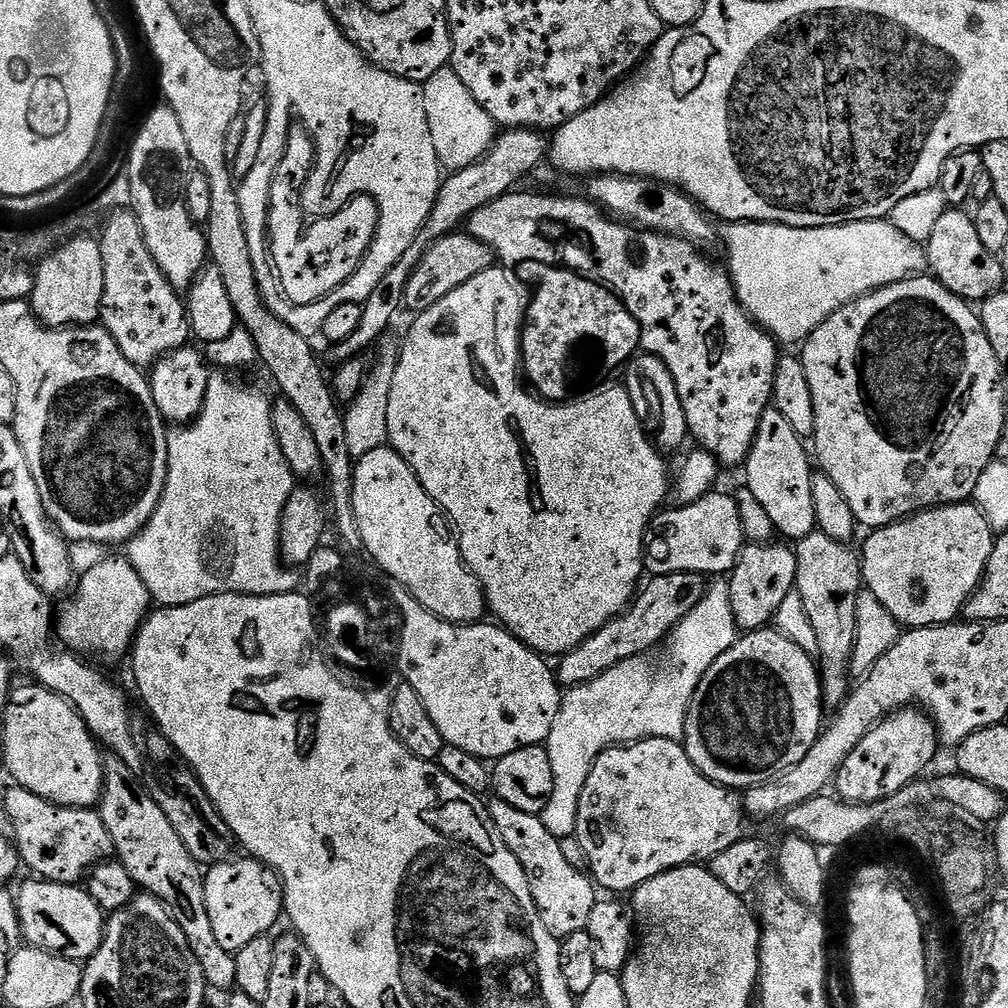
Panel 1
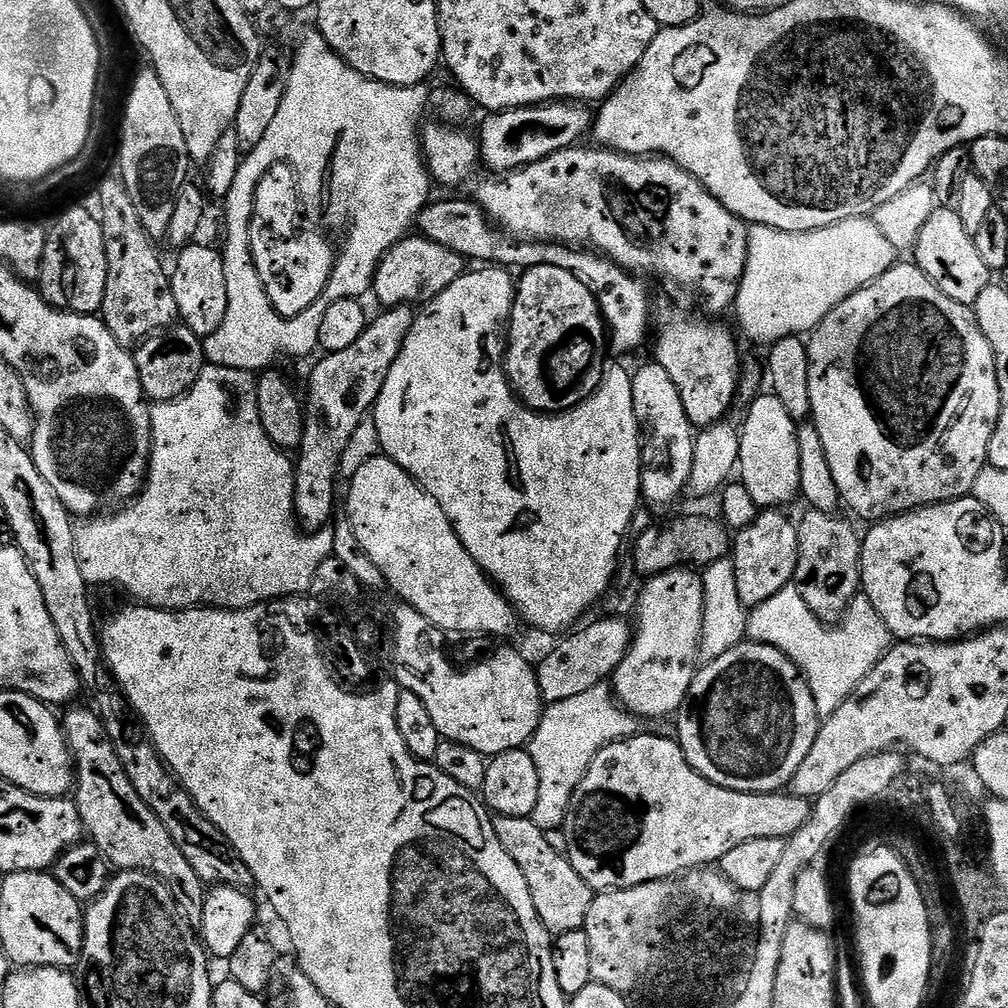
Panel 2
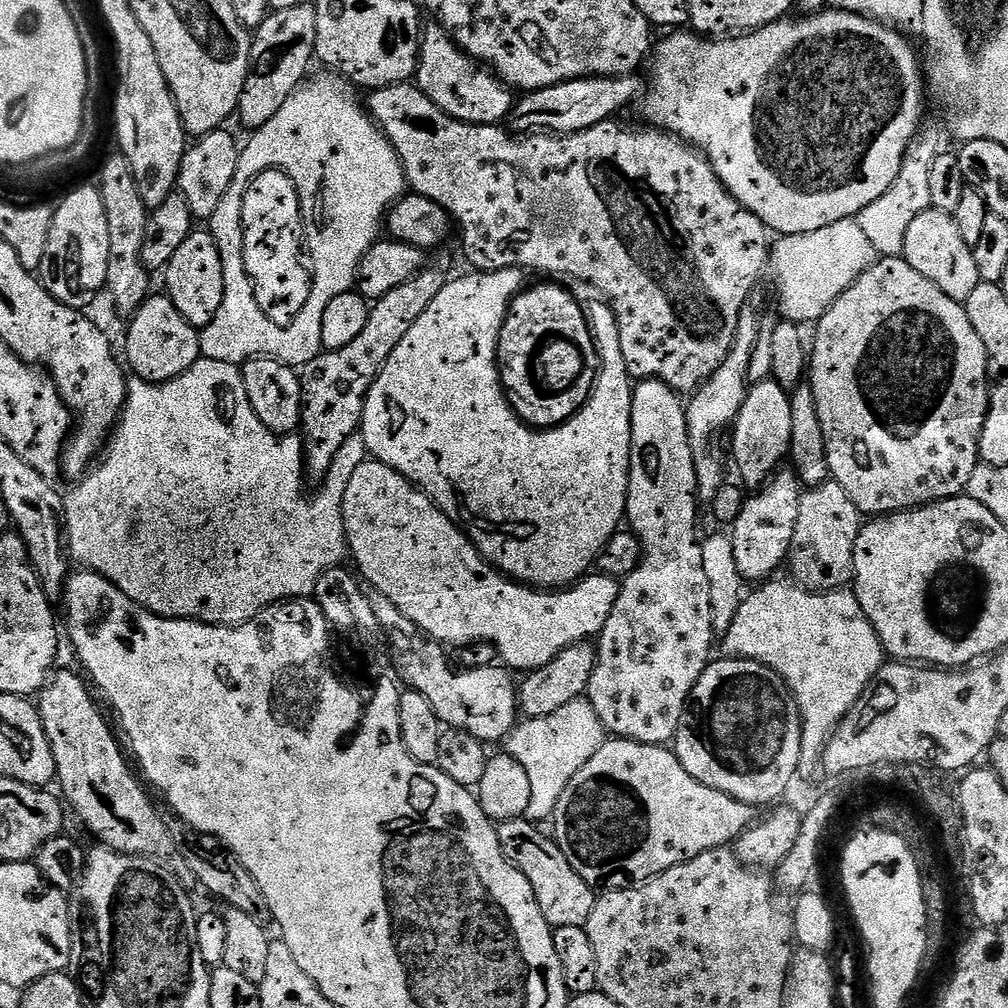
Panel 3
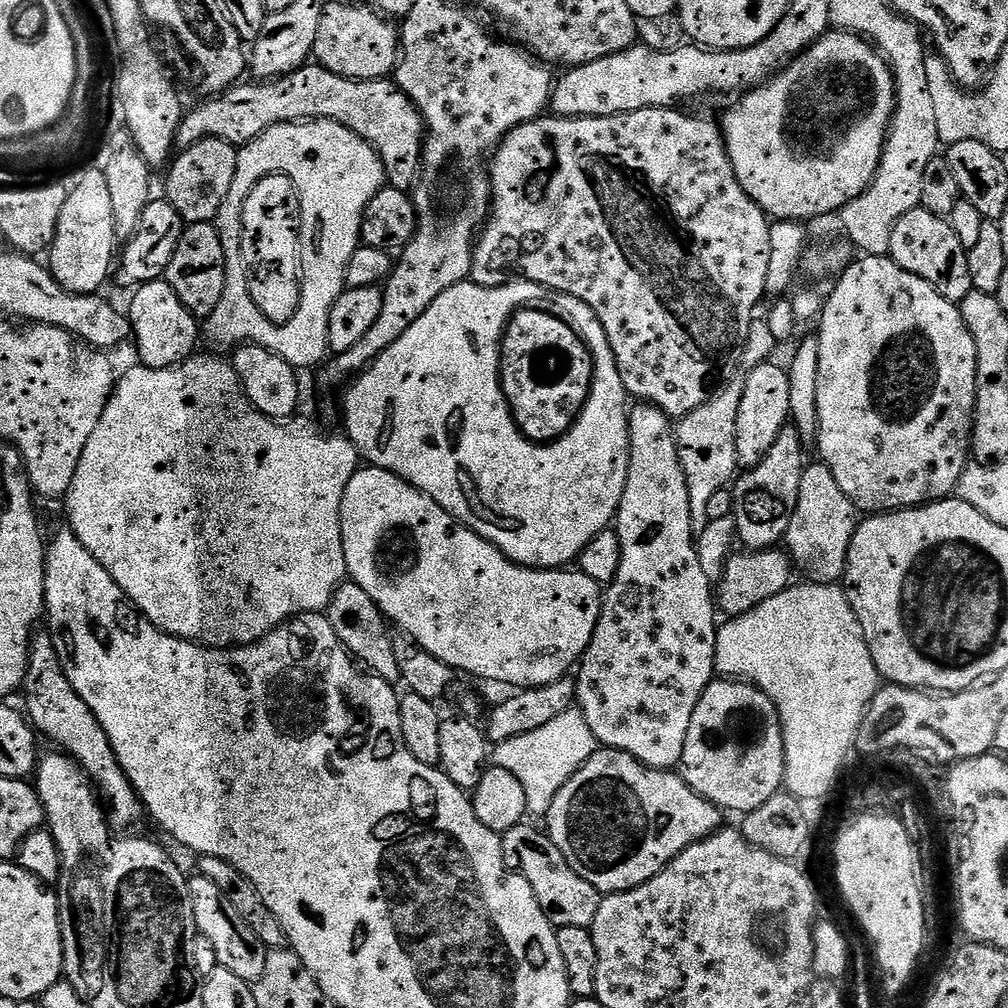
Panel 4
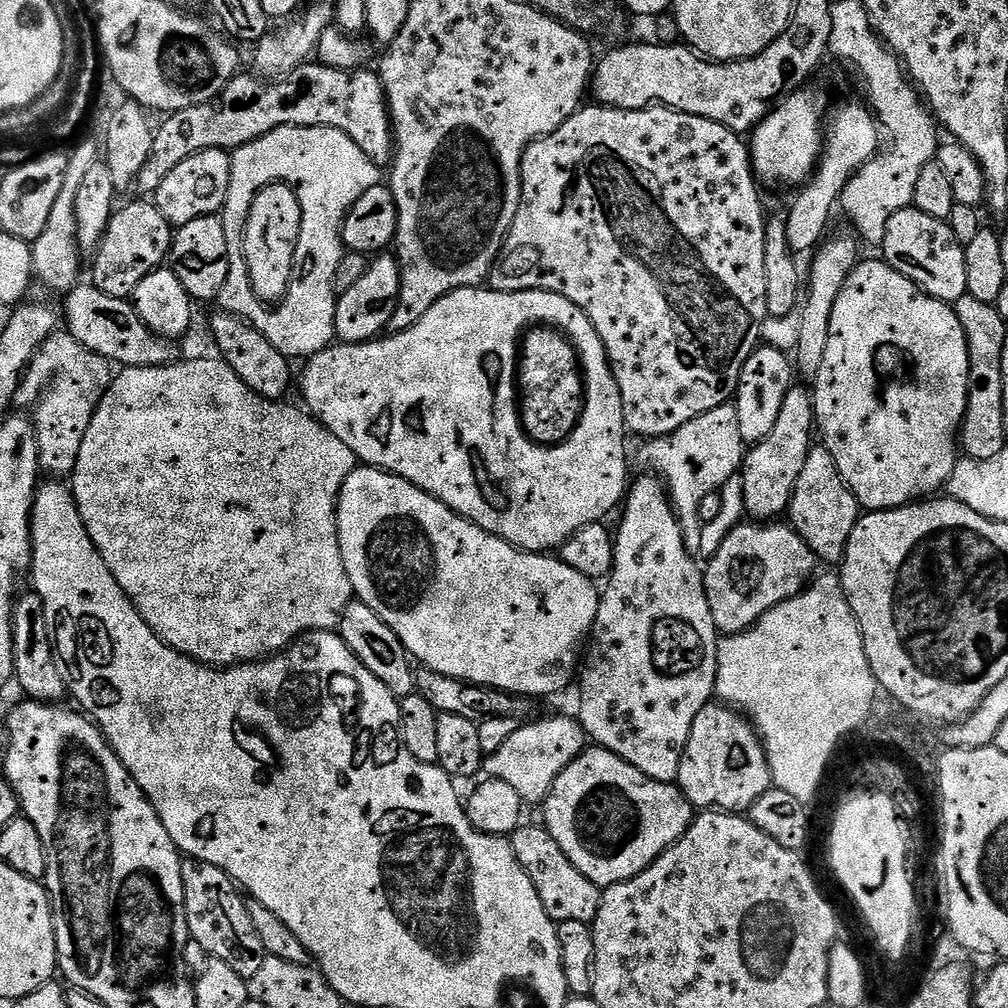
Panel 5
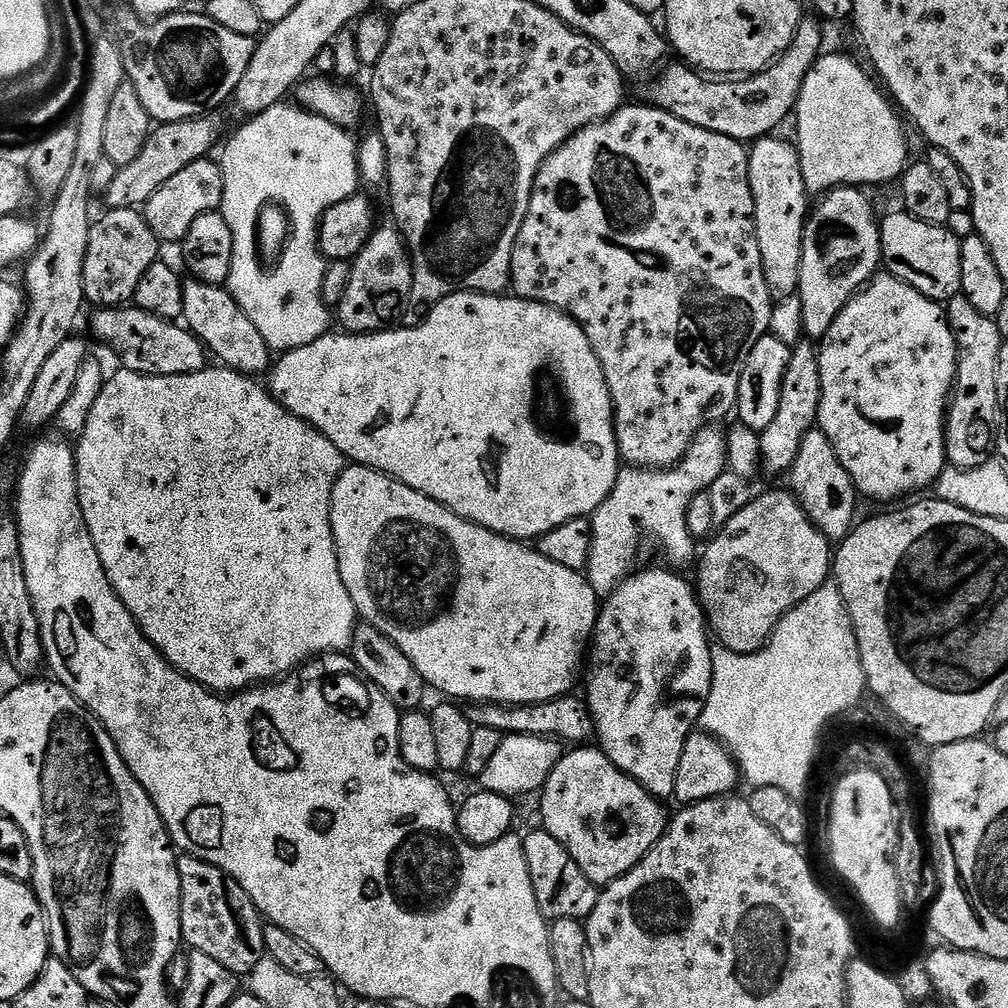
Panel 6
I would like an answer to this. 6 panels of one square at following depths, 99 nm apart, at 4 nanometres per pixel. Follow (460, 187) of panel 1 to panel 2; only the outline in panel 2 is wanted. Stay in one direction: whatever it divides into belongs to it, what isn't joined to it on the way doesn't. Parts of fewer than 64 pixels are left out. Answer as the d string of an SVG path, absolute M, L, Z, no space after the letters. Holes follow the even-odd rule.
M553 102L550 104L535 104L534 106L526 106L525 108L511 108L510 110L506 110L505 112L494 112L488 115L485 115L483 118L484 121L480 124L480 132L478 131L478 147L480 150L480 159L482 161L483 167L488 167L487 170L492 174L507 174L510 172L517 172L520 168L525 168L526 166L530 166L534 162L538 162L542 158L546 158L550 154L554 154L558 150L566 150L567 148L573 147L577 143L576 140L579 136L587 137L589 135L590 129L592 127L592 121L594 119L593 109L588 109L591 107L585 106L580 102Z

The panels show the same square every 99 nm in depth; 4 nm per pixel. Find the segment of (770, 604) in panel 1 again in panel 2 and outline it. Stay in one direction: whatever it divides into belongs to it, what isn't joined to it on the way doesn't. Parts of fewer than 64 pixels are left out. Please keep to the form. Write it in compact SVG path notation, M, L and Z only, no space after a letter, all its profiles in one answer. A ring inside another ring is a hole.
M764 510L756 515L746 530L735 533L730 544L730 559L734 562L734 578L738 578L738 598L751 610L774 598L778 590L795 581L798 566L798 534L796 524L784 510Z

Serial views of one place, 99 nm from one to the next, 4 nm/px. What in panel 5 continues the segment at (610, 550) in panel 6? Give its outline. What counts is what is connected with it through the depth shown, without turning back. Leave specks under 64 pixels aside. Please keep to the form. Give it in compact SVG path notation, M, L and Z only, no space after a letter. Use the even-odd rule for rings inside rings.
M729 402L714 410L706 410L706 414L698 414L698 418L690 418L690 422L674 430L674 434L657 436L645 444L648 445L641 450L640 460L648 467L645 469L651 470L664 481L672 501L672 509L680 519L688 551L699 553L704 529L704 525L700 523L702 502L709 494L719 492L744 466L746 445L742 430L738 427L736 405Z

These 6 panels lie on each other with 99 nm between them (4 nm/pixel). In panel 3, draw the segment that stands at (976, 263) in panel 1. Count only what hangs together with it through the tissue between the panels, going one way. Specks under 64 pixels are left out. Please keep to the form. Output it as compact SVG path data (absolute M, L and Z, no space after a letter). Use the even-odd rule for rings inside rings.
M930 207L918 218L914 218L912 225L906 230L906 242L904 243L904 255L902 257L922 278L930 278L942 294L958 301L965 301L974 294L974 286L982 281L978 274L978 266L974 263L972 244L964 237L962 229L956 225L957 217L950 212L940 212Z

